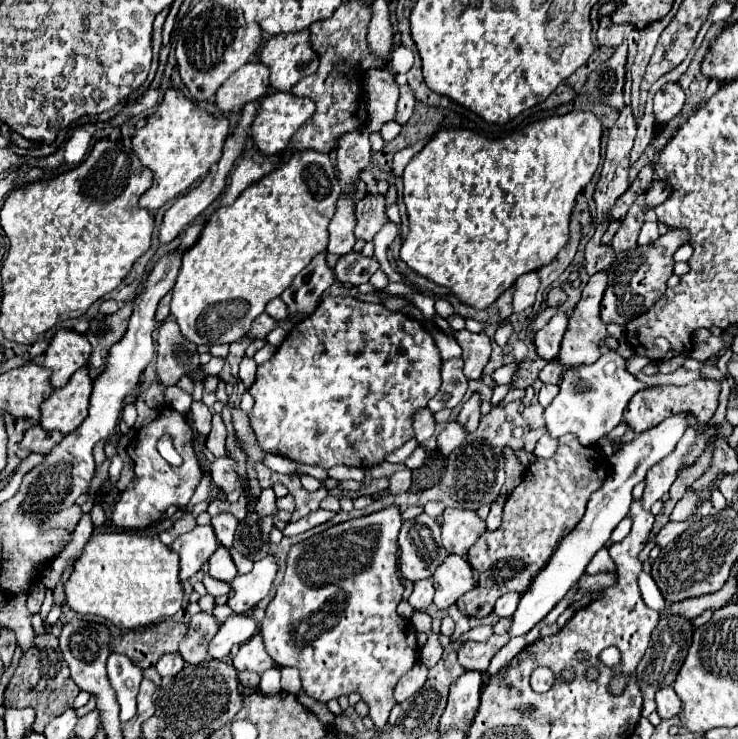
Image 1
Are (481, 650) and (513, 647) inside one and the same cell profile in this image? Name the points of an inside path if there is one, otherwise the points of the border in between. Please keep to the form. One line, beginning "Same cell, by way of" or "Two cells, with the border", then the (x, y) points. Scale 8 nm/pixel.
Two cells, with the border (484, 674), (490, 666), (492, 657), (511, 638)

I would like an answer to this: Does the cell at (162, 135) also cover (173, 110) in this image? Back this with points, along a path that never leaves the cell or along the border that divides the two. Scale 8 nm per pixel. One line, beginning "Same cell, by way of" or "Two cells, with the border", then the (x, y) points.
Same cell, by way of (165, 122)

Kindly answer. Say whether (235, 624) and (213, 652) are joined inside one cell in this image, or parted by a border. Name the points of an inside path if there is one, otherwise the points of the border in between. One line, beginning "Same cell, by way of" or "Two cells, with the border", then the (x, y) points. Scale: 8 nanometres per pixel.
Same cell, by way of (216, 651)

